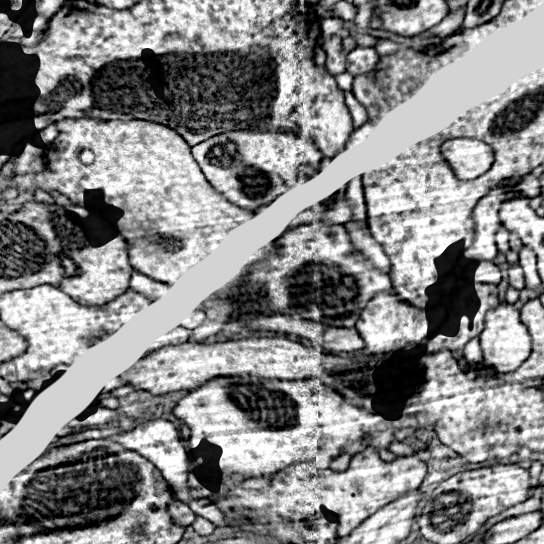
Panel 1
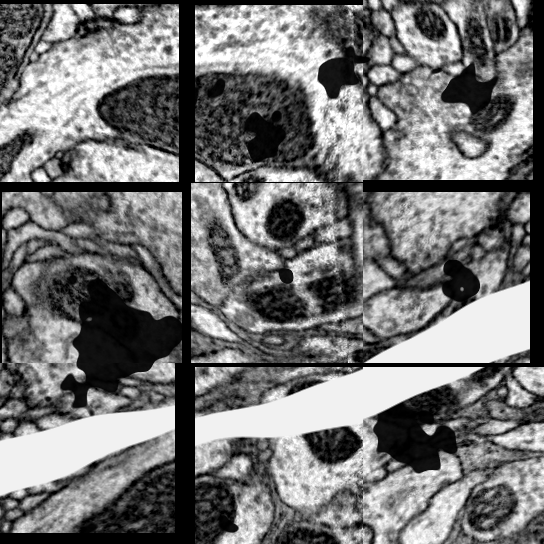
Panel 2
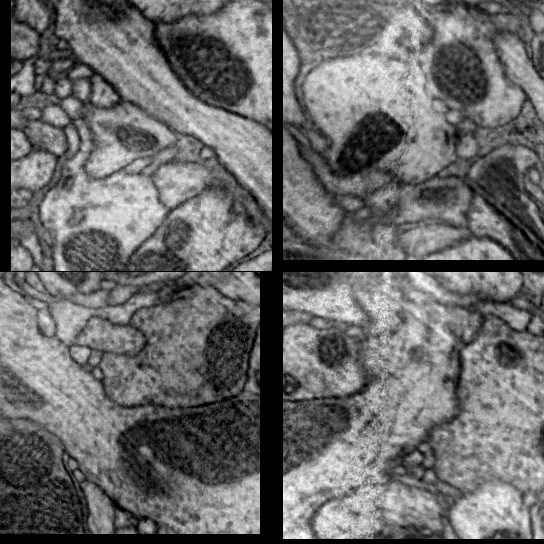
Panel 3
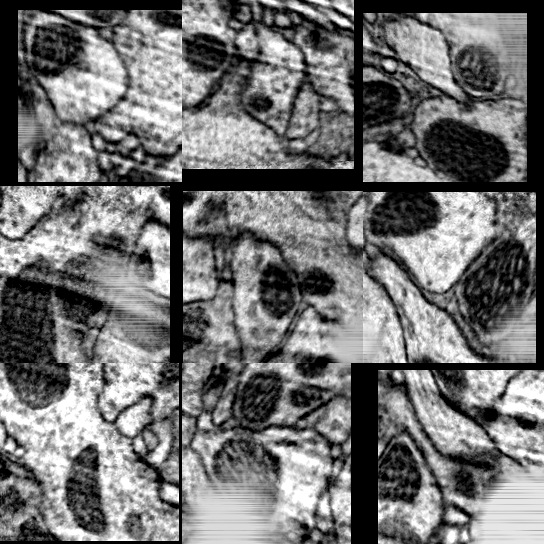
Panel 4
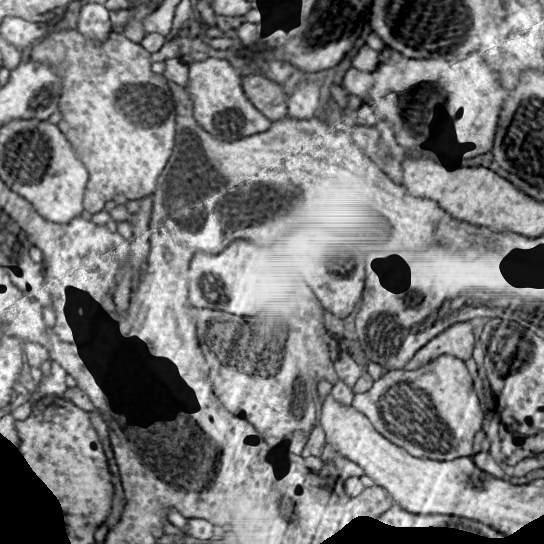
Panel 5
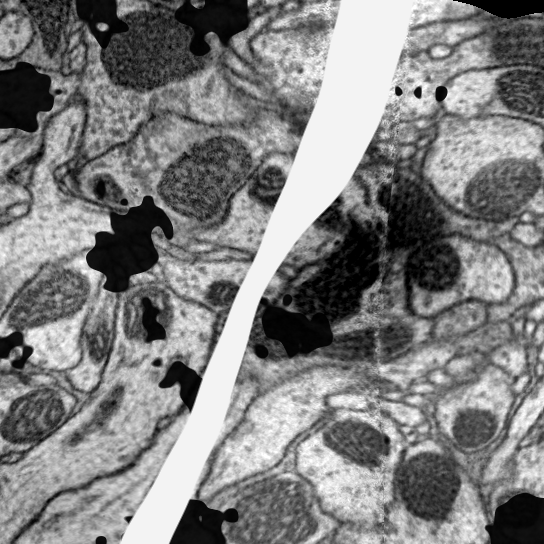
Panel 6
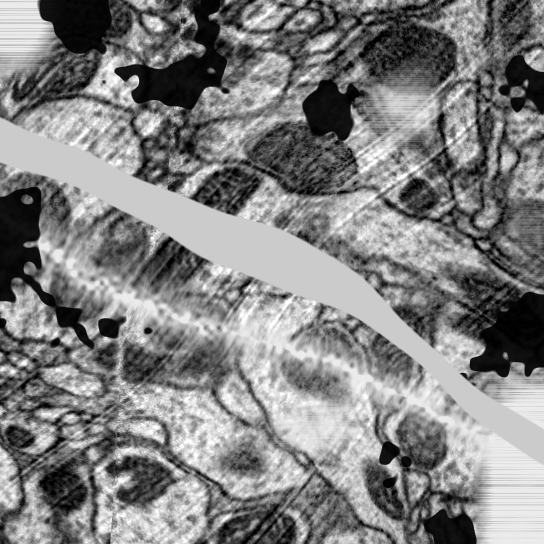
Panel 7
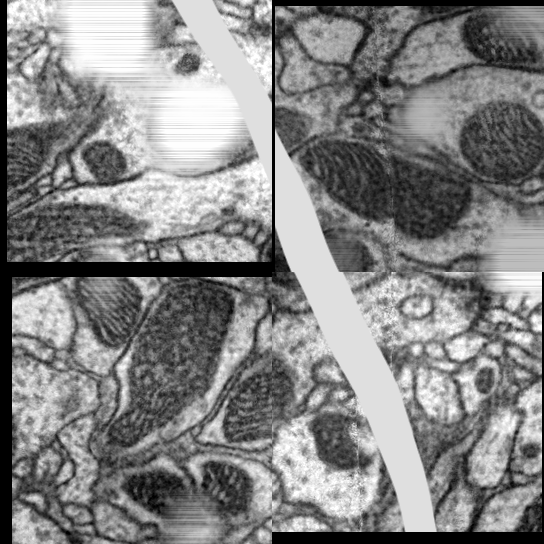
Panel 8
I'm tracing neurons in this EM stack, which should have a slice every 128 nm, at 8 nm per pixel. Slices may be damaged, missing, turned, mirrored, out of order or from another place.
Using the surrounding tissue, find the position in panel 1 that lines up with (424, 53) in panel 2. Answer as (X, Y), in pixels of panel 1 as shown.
(396, 32)

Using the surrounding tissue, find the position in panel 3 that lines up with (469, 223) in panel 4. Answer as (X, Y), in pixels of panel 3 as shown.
(383, 66)

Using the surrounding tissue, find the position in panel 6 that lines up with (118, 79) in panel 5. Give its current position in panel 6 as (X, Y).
(532, 187)

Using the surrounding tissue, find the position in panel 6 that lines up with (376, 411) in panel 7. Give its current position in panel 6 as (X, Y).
(85, 395)

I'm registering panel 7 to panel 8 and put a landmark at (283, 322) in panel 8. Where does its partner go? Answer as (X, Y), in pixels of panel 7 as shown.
(197, 388)

